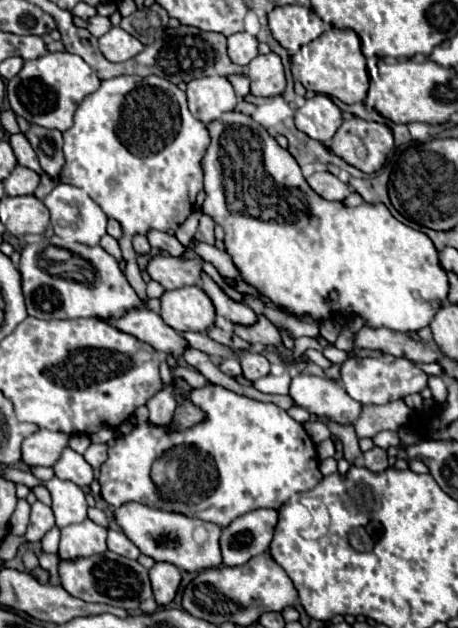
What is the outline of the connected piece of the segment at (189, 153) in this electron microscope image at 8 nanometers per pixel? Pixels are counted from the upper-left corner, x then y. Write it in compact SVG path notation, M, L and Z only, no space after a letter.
M123 75L101 81L101 87L77 107L75 125L63 133L63 141L65 167L59 175L59 181L85 189L91 199L99 203L107 217L113 217L121 223L123 239L119 241L119 245L125 259L125 277L139 299L147 303L147 287L141 279L131 239L137 233L147 233L147 229L177 229L193 211L195 197L203 189L203 173L199 163L209 143L205 123L189 113L185 91L181 91L171 81L159 75Z

